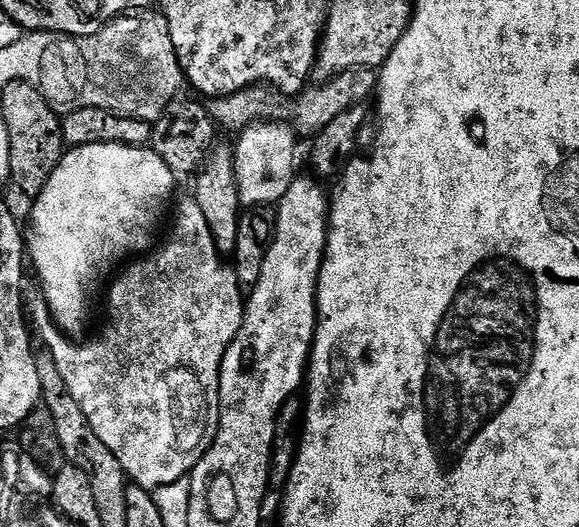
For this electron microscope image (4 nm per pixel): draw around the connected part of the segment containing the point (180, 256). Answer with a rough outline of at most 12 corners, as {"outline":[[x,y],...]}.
{"outline":[[194,196],[107,293],[96,341],[30,328],[128,482],[219,427],[244,290]]}

